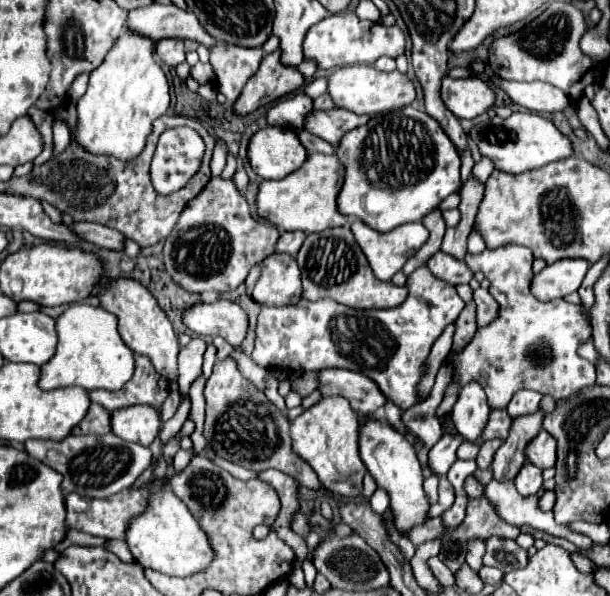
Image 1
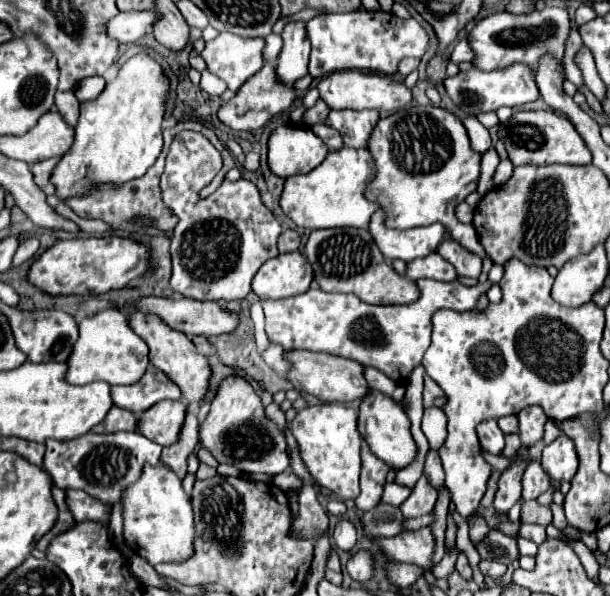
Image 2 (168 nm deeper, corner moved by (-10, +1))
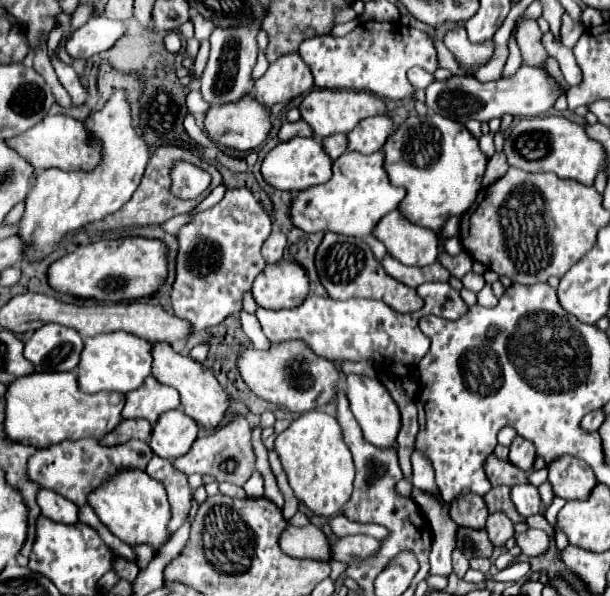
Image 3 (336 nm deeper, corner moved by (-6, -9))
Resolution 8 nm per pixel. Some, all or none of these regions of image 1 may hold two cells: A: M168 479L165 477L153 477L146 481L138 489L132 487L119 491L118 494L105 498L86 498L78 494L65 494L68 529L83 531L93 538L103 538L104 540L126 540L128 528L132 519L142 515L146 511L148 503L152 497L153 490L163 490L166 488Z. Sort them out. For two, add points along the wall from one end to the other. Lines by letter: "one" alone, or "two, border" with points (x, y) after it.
A: one

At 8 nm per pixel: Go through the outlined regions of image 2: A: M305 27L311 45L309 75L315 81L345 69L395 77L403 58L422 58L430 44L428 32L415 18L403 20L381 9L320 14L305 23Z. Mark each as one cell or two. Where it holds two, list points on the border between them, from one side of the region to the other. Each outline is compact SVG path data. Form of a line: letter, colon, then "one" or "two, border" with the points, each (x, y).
A: one

